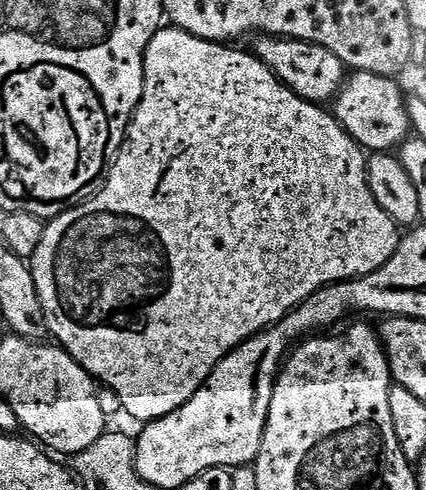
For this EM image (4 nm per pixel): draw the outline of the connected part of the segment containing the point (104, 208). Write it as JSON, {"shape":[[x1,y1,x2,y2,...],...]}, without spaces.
{"shape":[[172,26,162,27,151,38,151,42,145,51,145,85,143,86,143,98,139,106,133,111,133,118,129,121,129,128,125,131,125,140,121,144,121,149,117,152,117,157,113,160,113,169,109,171,109,177,105,179,105,184,89,200,84,200,76,208,69,208,63,214,59,214,54,220,45,224,45,233,31,258,31,267,35,286,39,294,39,302,43,306,45,315,45,327,48,335,66,352,71,358,90,373,93,379,100,382,104,387,115,390,119,394,122,409,126,413,130,412,135,419,140,422,148,422,163,418,171,414,177,407,183,406,192,396,199,391,200,386,207,382,208,376,215,370,217,363,235,350,245,340,251,339,254,335,264,331,265,328,277,324,293,308,297,308,309,296,315,294,321,288,338,284,341,281,354,280,357,277,371,274,379,270,395,254,398,244,401,243,402,233,397,233,398,221,394,217,385,213,383,205,377,201,373,191,369,188,369,170,367,167,367,156,360,144,356,144,348,134,341,129,341,123,337,117,330,114,324,107,312,104,310,100,304,100,295,95,294,92,283,82,267,65,257,59,256,55,245,52,236,52,236,47,226,46,221,42,211,40,201,40,198,36,193,36,189,32,184,32,181,28]]}

